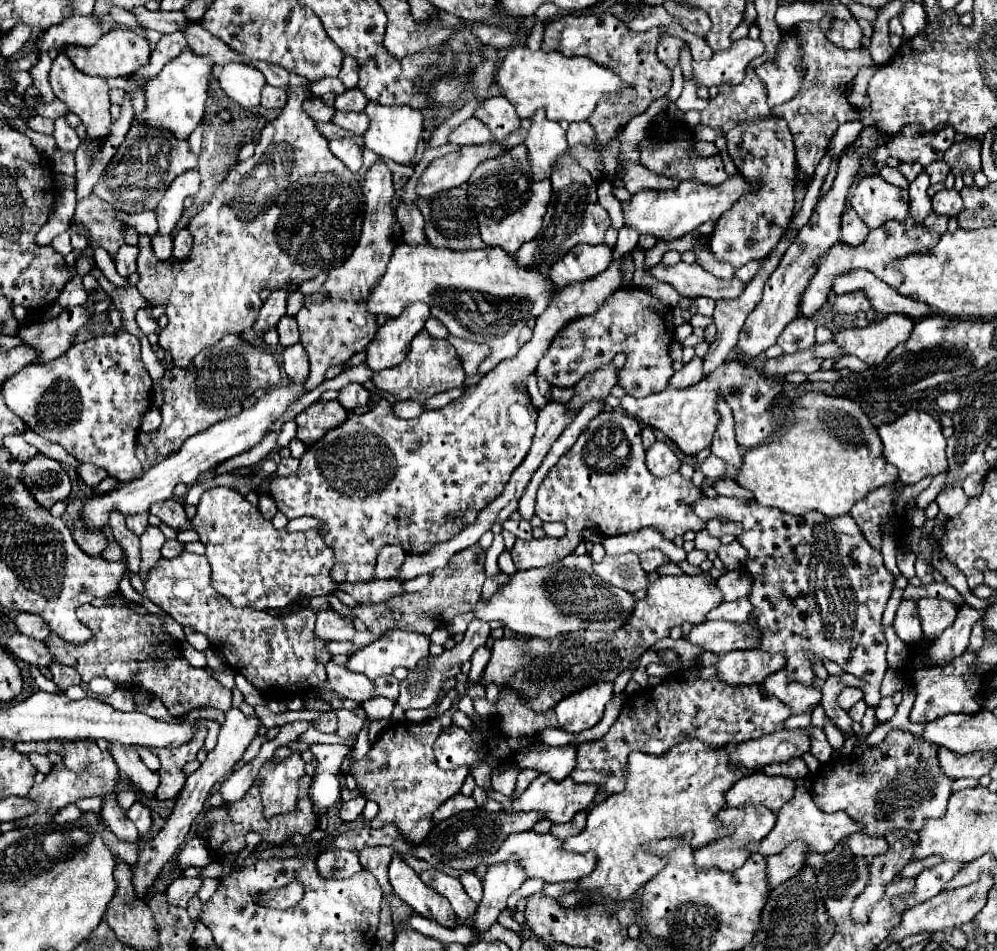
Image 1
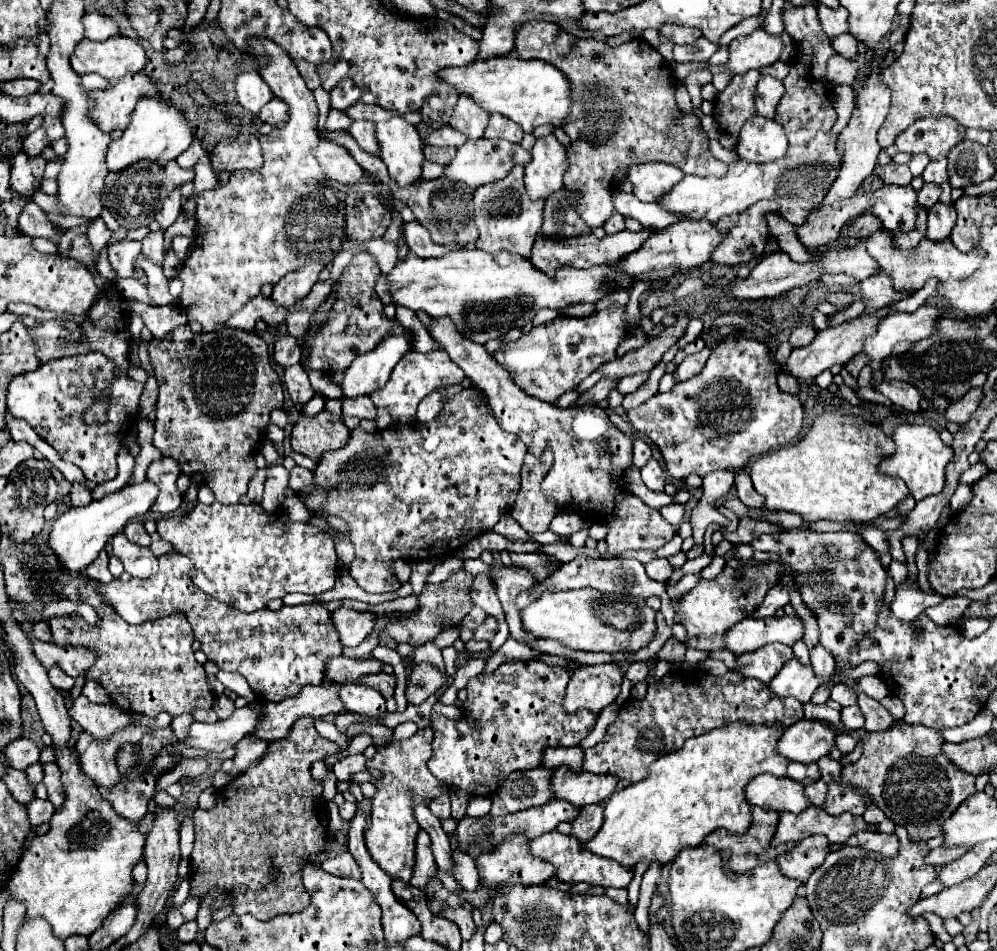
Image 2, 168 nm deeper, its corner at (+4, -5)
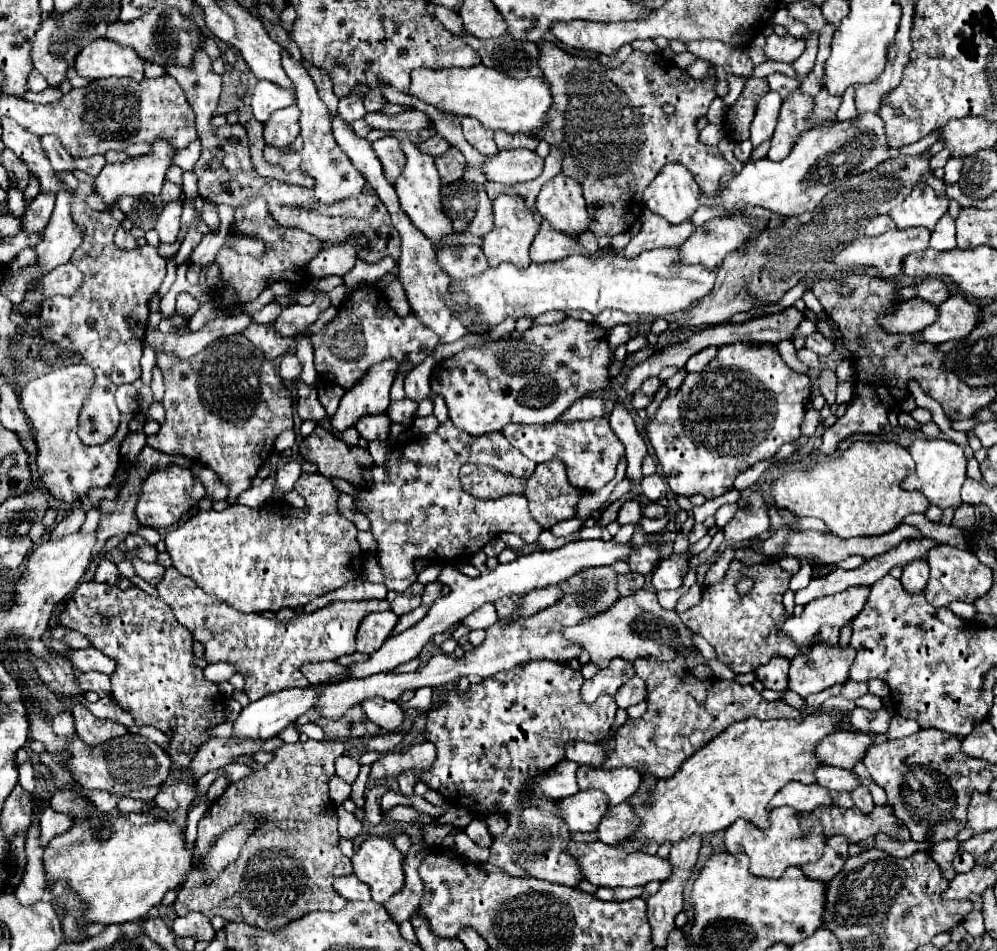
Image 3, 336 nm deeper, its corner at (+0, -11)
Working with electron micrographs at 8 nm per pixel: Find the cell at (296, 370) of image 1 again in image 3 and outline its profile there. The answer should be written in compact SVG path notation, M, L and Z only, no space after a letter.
M301 386L299 388L299 398L297 398L297 414L301 420L313 420L321 424L327 418L325 408L319 402L317 390L311 386Z

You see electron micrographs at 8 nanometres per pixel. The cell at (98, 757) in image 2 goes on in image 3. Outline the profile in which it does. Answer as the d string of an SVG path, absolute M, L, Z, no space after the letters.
M75 706L71 710L71 716L75 720L75 732L87 744L101 744L101 742L111 740L113 736L121 736L127 732L125 726L119 722L95 718L85 706Z

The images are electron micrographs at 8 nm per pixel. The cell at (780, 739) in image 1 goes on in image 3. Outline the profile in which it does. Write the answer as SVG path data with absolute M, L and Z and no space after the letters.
M839 730L819 742L817 756L827 766L853 770L853 766L865 758L867 748L873 744L875 740L869 734L857 730Z

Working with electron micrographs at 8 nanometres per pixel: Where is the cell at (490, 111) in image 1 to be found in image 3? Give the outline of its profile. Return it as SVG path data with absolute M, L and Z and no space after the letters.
M495 132L495 142L499 150L513 150L513 148L529 148L535 150L539 140L531 134L507 134L507 132Z

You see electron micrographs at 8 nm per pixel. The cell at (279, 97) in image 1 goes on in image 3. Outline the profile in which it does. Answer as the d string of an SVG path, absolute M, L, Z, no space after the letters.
M289 106L279 112L275 112L267 122L265 122L265 144L275 146L275 148L285 148L293 144L293 140L299 136L299 108Z

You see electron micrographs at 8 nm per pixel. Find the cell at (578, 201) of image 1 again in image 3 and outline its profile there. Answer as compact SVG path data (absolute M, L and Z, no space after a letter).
M583 232L579 236L579 244L587 250L587 252L599 252L599 244L597 244L597 236L591 232Z

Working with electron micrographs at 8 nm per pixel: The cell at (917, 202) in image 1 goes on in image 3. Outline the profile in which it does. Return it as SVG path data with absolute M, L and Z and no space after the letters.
M913 227L906 230L895 228L881 236L859 236L851 246L835 256L835 262L839 266L875 266L883 276L899 276L903 272L903 262L909 254L929 248L930 235L931 232L926 228Z

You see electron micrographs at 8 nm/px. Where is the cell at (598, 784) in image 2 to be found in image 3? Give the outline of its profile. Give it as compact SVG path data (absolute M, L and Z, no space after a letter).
M581 766L577 770L577 780L581 790L597 788L607 792L611 806L617 806L625 800L629 800L641 786L641 774L635 768L613 768L613 770L603 770L603 768L587 768Z

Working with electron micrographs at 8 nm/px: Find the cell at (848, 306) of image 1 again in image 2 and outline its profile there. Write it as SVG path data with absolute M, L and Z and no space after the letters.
M881 272L865 278L861 282L861 298L865 300L865 310L863 314L871 314L879 308L883 308L885 304L889 302L895 302L895 300L901 300L901 298L907 298L909 294L903 294L903 292L895 292L891 288L891 280L887 280L887 276L883 276Z

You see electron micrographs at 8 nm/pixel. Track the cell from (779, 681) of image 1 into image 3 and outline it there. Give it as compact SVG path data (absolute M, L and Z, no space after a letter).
M817 644L809 654L791 660L789 690L799 696L809 696L831 688L833 684L843 684L849 678L853 658L855 650L851 646L841 648L839 644Z

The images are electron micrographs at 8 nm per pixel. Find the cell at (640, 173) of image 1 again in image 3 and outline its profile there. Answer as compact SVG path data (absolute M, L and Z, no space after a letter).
M665 164L643 192L643 204L671 224L689 220L701 206L701 190L683 164Z

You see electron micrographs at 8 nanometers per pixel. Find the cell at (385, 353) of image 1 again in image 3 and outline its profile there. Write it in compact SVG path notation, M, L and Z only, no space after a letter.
M387 360L379 366L373 366L369 374L355 386L351 386L341 398L341 404L331 418L331 430L335 434L341 434L347 428L353 428L359 418L367 414L383 414L389 406L389 390L395 380L395 374L395 362Z

